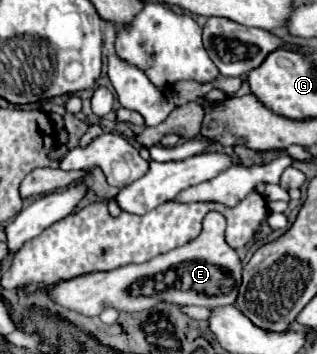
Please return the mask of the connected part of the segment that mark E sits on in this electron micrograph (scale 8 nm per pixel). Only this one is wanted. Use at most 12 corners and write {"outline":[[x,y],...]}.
{"outline":[[226,218],[144,264],[60,282],[48,296],[84,316],[156,302],[234,304],[242,278]]}

